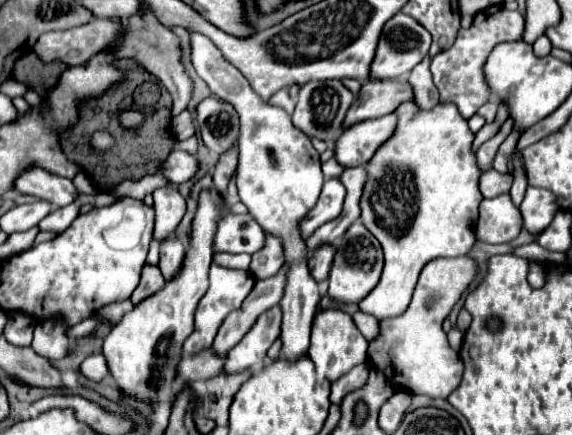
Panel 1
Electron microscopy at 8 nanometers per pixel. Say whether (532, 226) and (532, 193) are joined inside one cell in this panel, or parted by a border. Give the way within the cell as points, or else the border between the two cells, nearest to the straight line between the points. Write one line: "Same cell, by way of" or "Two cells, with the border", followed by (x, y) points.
Same cell, by way of (529, 218)

